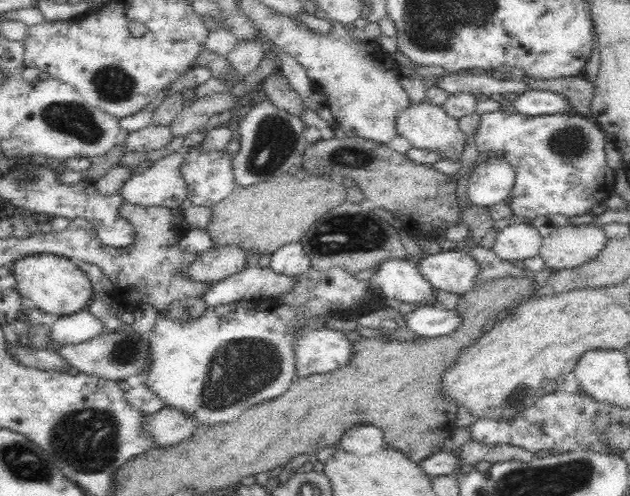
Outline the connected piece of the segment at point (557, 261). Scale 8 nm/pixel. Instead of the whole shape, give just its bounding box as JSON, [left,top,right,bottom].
[538,223,607,271]

